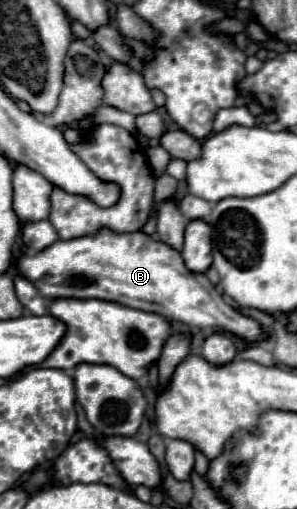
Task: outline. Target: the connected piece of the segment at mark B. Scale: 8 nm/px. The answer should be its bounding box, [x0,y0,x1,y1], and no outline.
[18,227,264,343]

